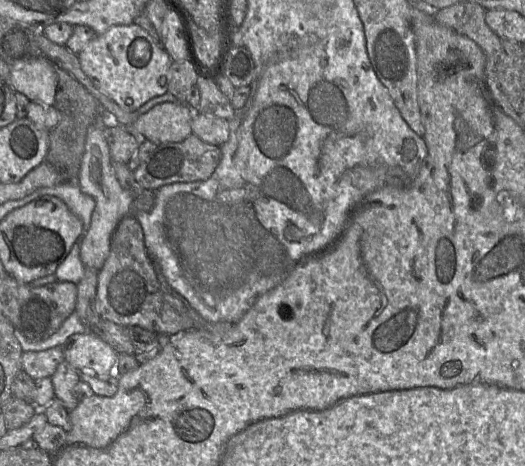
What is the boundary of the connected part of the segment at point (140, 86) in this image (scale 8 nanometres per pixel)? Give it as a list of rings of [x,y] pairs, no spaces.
[[[135,23],[109,28],[89,41],[77,56],[81,69],[93,84],[127,112],[134,112],[150,99],[168,92],[168,71],[173,61],[164,47],[156,44],[149,33]]]

